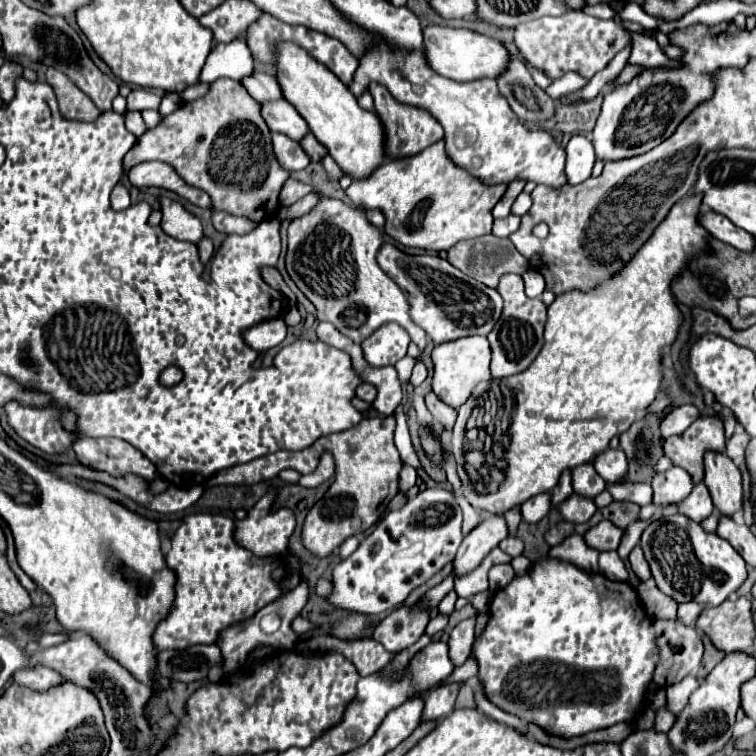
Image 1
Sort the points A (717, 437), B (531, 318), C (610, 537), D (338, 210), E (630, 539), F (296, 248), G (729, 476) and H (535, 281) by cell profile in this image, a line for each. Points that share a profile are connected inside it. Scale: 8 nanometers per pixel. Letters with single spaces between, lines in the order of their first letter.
A
B
C
D F
E
G
H

